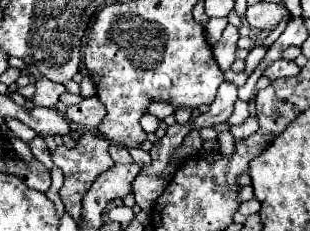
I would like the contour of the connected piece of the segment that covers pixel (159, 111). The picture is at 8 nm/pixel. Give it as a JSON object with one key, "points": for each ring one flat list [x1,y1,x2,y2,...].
{"points":[[151,102,148,107,148,112,151,115,158,117,163,120,165,117,174,114,175,110,171,104,163,103,163,102]]}

